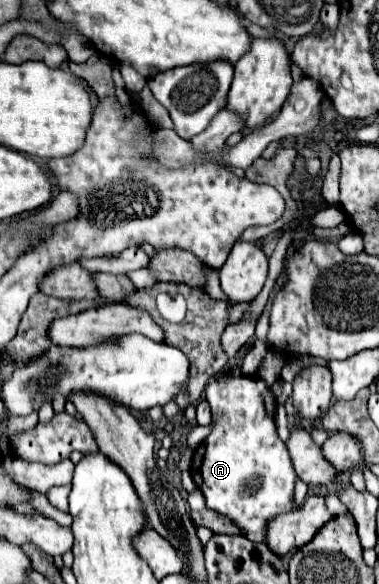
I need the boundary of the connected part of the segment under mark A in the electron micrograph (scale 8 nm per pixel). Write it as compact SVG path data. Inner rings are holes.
M227 375L225 381L211 379L205 389L205 397L211 405L213 427L207 439L195 449L195 455L191 461L191 475L197 487L201 489L201 493L205 495L209 509L223 513L225 517L231 517L243 529L249 541L265 543L269 521L281 513L297 509L295 497L293 497L297 475L295 475L287 445L277 435L275 395L259 375L241 375L241 377Z

